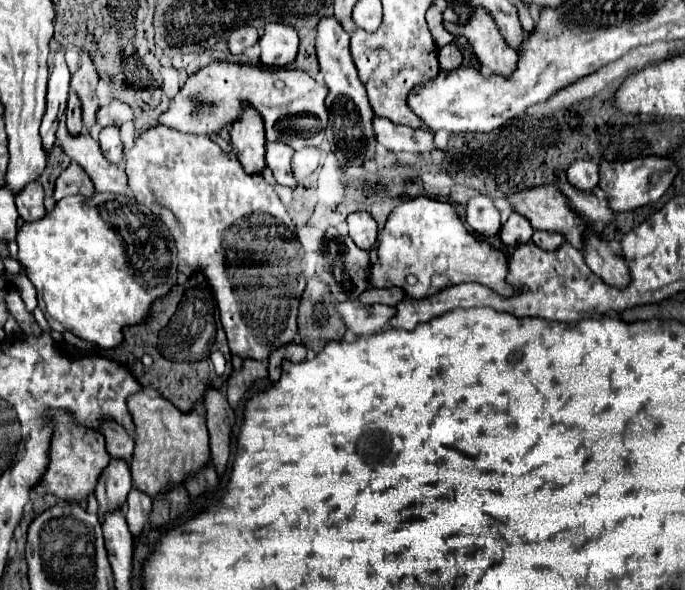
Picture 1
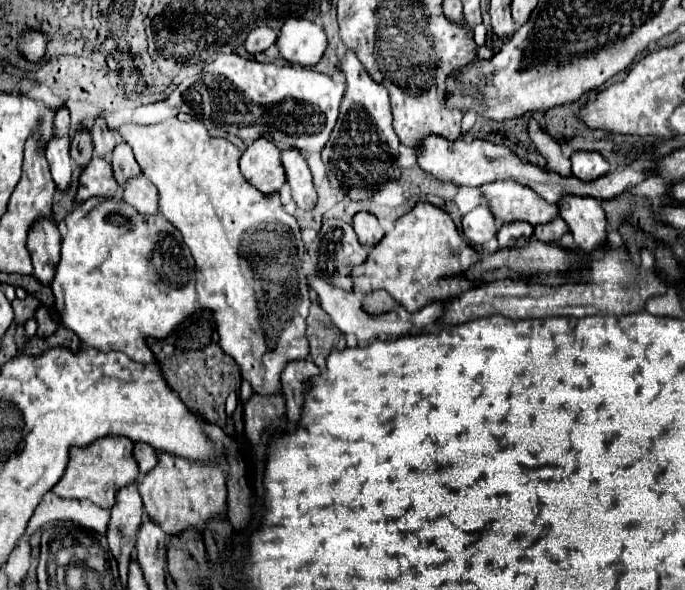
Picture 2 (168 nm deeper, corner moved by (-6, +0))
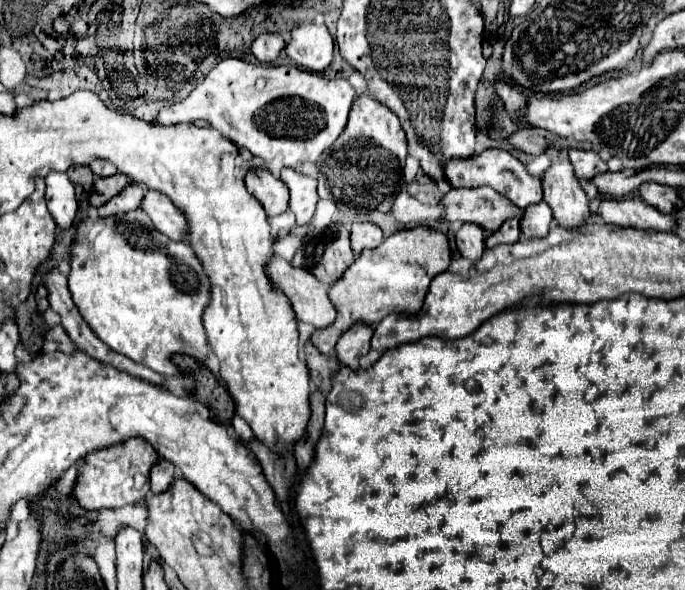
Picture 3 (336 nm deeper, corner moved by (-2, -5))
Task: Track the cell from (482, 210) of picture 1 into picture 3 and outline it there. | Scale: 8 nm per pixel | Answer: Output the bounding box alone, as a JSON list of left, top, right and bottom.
[455,225,485,261]

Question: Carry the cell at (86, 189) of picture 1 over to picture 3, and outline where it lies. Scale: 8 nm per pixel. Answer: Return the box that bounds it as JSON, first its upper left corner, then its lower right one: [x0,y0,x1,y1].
[89,173,133,207]

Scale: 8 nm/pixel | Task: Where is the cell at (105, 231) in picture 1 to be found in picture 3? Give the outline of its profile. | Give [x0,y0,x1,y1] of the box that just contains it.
[69,211,211,375]

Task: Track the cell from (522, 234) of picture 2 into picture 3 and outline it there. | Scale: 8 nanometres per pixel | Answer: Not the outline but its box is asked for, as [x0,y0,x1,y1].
[485,217,521,247]

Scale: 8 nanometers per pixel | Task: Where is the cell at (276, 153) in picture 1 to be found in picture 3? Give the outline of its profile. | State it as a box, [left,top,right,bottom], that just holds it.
[281,167,319,225]

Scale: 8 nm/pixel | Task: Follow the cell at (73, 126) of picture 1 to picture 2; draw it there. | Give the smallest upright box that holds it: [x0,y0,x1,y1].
[71,130,93,168]

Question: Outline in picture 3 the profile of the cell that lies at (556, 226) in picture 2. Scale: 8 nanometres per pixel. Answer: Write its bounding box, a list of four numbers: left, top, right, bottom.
[521,201,553,239]

